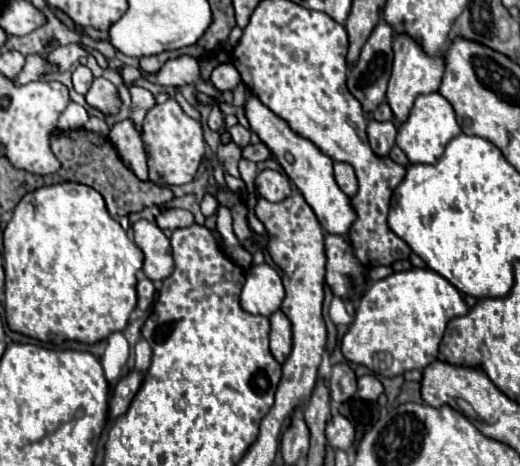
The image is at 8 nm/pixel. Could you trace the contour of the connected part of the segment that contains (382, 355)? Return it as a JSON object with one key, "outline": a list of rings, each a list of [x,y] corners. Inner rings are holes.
{"outline":[[[412,268],[394,272],[374,282],[362,296],[356,318],[342,338],[342,352],[346,360],[364,364],[382,376],[396,376],[414,368],[422,370],[436,360],[448,320],[466,312],[468,306],[460,292],[434,270]]]}

